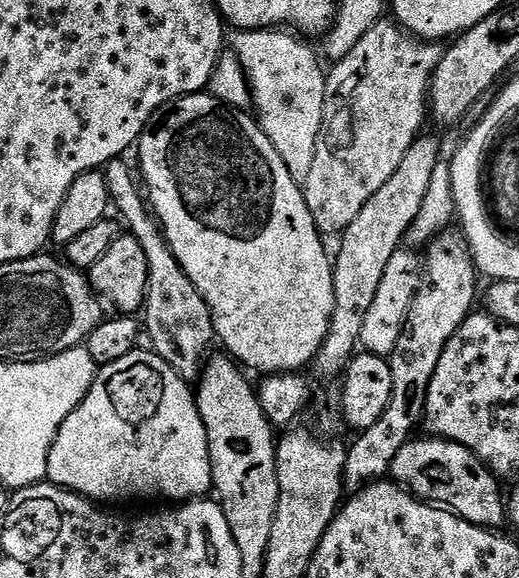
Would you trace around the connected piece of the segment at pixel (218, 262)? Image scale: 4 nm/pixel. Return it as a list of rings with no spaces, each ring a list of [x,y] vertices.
[[[209,92],[187,94],[174,102],[169,102],[159,112],[158,117],[140,135],[138,151],[140,150],[139,173],[142,175],[143,185],[146,187],[146,198],[156,215],[157,222],[164,232],[168,247],[174,252],[178,264],[190,276],[190,284],[198,288],[202,300],[212,313],[212,328],[215,337],[225,346],[227,353],[241,367],[249,371],[257,370],[260,376],[274,374],[296,374],[307,367],[316,358],[317,352],[326,340],[326,332],[330,328],[330,320],[334,312],[334,276],[333,259],[328,258],[324,251],[325,239],[316,226],[314,216],[304,199],[301,183],[295,182],[278,152],[274,152],[274,144],[262,132],[259,122],[251,113],[243,109],[228,106],[220,99],[216,99]]]

